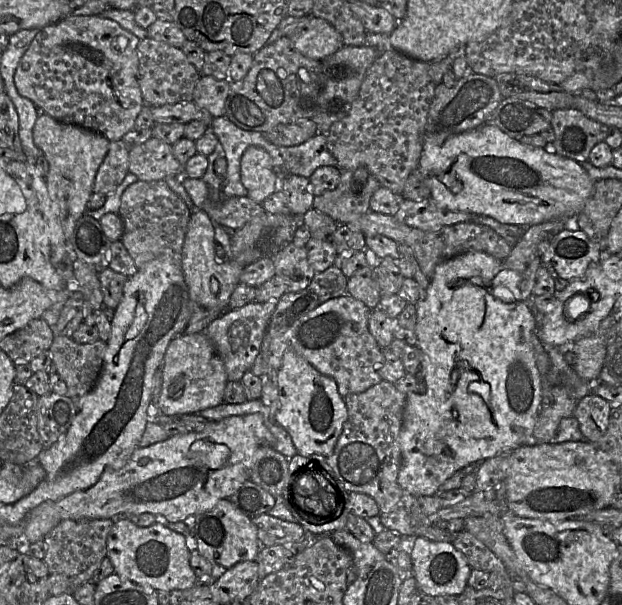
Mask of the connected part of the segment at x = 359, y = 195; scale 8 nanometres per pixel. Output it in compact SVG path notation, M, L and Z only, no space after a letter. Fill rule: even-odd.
M364 167L344 170L334 190L314 197L312 209L346 225L370 211L370 199L379 187L378 180Z

